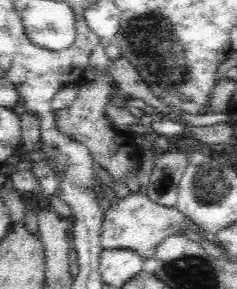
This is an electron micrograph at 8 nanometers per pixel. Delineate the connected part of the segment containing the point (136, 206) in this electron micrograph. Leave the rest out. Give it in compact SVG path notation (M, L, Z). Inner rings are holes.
M130 193L127 197L119 199L118 203L105 210L101 232L99 232L99 245L101 250L129 249L135 250L145 260L153 257L155 249L165 238L176 235L181 230L193 230L202 236L204 233L197 228L193 221L187 219L175 207L165 207L153 202L143 193Z

